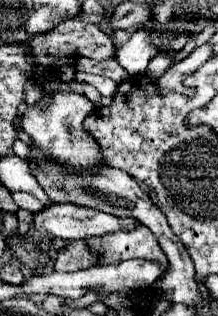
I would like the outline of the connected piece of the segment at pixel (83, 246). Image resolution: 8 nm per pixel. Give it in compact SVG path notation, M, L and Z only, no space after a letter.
M67 241L67 245L57 253L55 269L57 271L79 271L93 267L97 255L87 247L87 241Z

